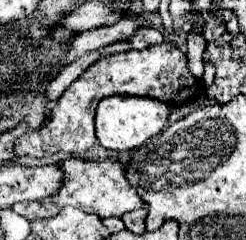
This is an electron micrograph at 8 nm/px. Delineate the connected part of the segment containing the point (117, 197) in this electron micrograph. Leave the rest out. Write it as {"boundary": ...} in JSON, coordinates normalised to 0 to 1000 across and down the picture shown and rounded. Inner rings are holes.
{"boundary":[[[268,663],[244,671],[236,696],[260,721],[252,746],[252,779],[236,804],[220,804],[211,821],[163,838],[163,846],[122,846],[122,871],[106,888],[106,904],[122,921],[146,921],[163,904],[203,904],[203,863],[220,854],[220,896],[236,896],[268,854],[317,863],[350,888],[390,888],[415,913],[423,904],[496,904],[520,879],[569,871],[585,854],[585,838],[569,838],[561,804],[520,771],[512,738],[504,738],[504,696],[472,671],[333,671],[333,663]]]}

